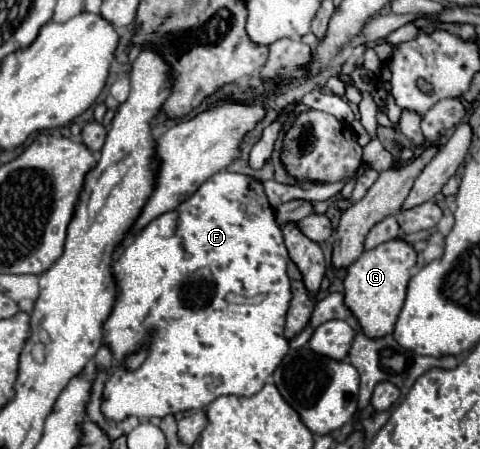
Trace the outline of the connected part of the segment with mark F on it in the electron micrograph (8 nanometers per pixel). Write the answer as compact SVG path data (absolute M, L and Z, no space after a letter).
M217 172L213 174L207 182L203 182L199 186L199 190L189 196L185 202L181 202L175 210L165 212L161 216L157 216L155 220L151 220L145 228L141 228L133 242L127 244L127 248L121 252L121 256L115 260L113 264L113 274L119 286L119 296L115 302L115 308L111 312L111 316L105 322L105 344L113 350L113 356L119 360L119 364L123 364L125 356L131 352L137 352L143 344L149 344L151 340L151 352L147 356L147 360L141 364L141 368L129 372L123 366L117 372L111 372L107 384L105 384L105 392L103 392L103 414L113 420L113 422L123 422L127 416L139 418L139 420L149 420L153 416L163 418L167 414L177 414L183 410L203 410L209 406L209 402L213 402L215 398L223 396L223 394L235 394L235 396L253 396L257 394L265 380L273 374L273 370L281 364L281 358L289 352L289 342L283 336L283 326L285 326L285 312L289 308L291 302L291 282L287 276L287 262L289 262L289 254L287 248L283 244L283 232L275 220L275 212L265 196L263 190L263 182L247 176L247 174L239 174L239 172Z

